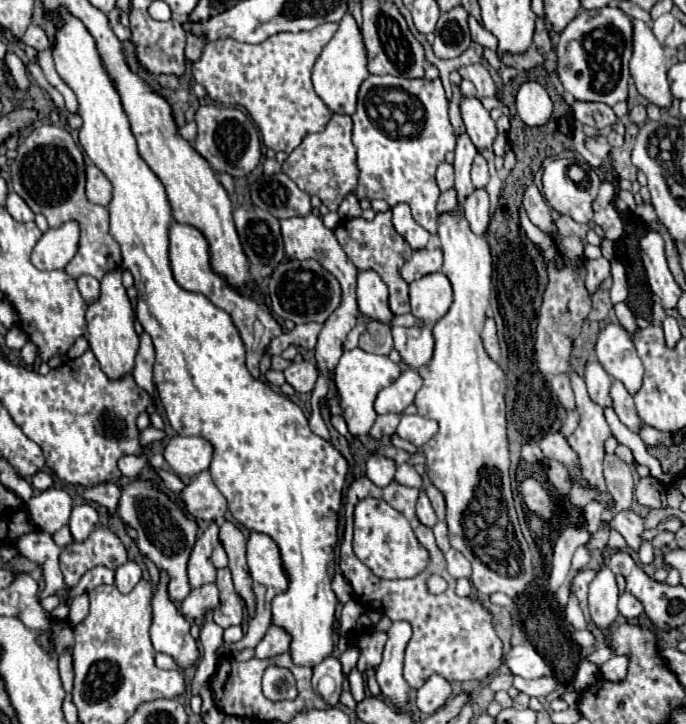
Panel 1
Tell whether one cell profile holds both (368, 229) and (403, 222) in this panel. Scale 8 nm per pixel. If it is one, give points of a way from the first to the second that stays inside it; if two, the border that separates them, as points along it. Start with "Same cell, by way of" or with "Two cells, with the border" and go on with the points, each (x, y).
Two cells, with the border (391, 209), (392, 224), (396, 232), (406, 240), (413, 252)

